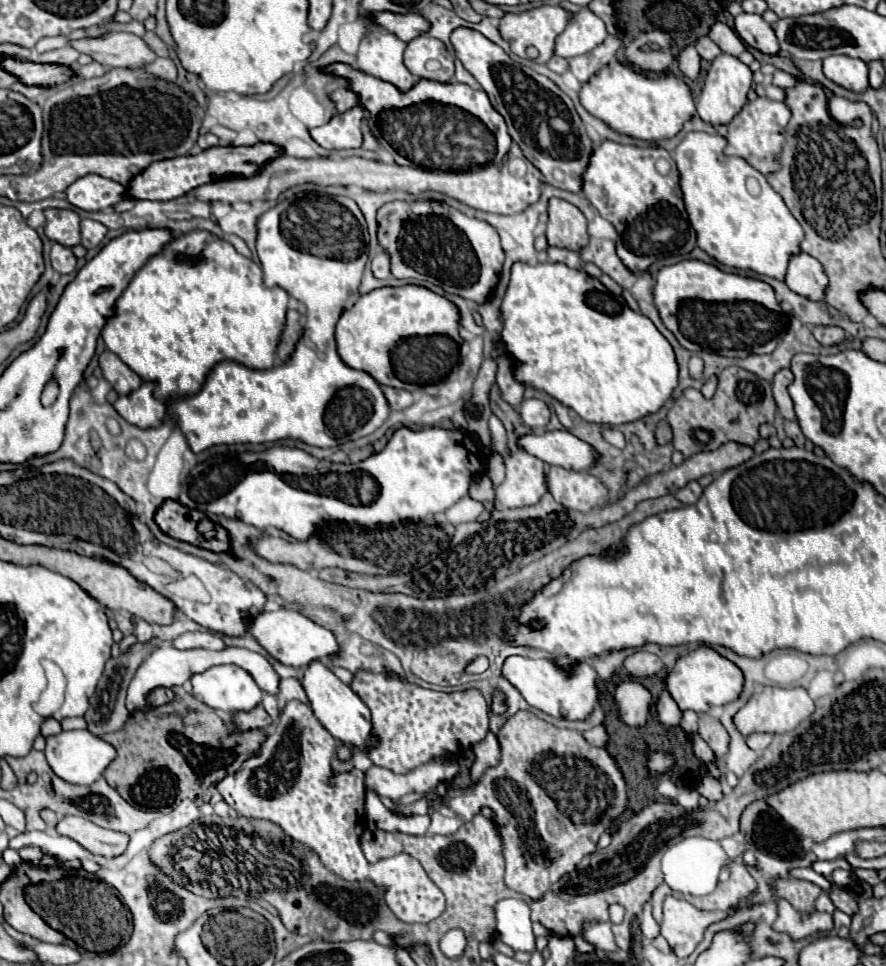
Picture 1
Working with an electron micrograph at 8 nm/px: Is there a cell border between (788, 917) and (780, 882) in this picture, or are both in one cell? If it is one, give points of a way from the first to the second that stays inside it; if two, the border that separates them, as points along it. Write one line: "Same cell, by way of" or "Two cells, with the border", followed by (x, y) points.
Two cells, with the border (778, 898), (787, 900), (795, 909), (802, 910), (802, 912), (805, 913), (810, 913), (812, 912), (812, 910), (815, 910)

